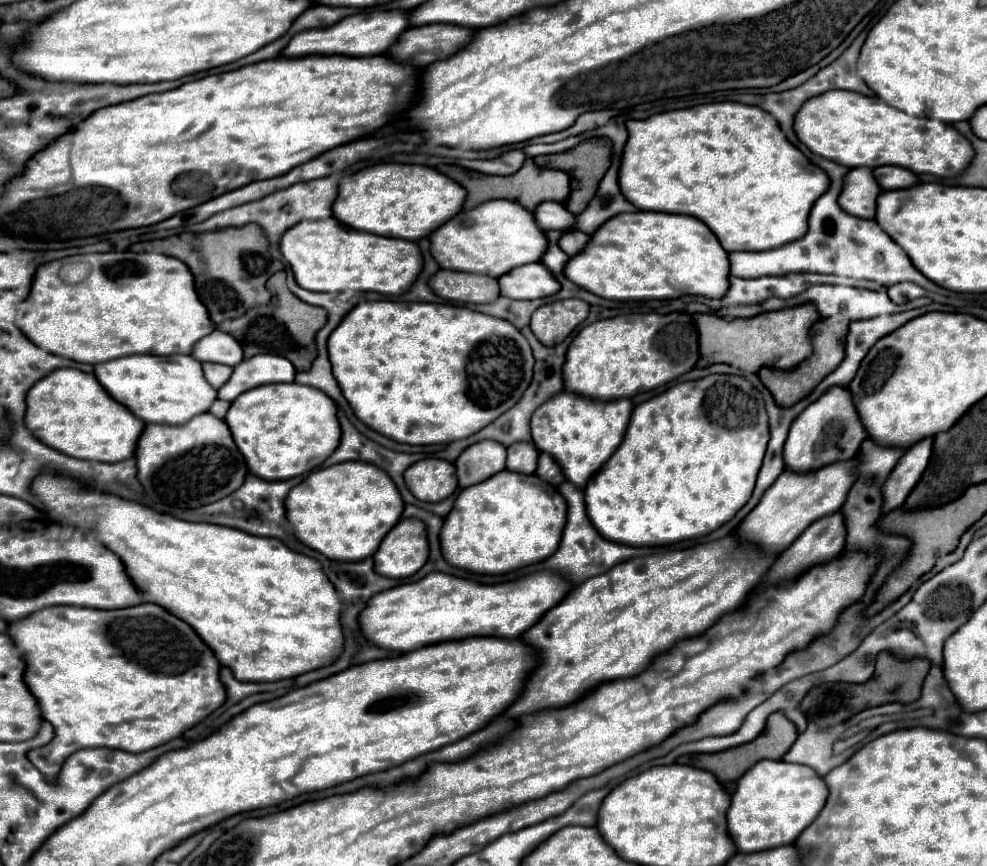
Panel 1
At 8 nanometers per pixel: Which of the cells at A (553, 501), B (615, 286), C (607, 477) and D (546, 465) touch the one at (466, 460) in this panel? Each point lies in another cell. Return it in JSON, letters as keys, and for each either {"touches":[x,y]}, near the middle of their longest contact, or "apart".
{"A":{"touches":[484,480]},"B":"apart","C":"apart","D":"apart"}

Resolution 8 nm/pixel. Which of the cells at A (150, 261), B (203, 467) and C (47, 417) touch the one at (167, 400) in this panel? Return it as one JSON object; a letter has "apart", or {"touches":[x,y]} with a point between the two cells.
{"A":{"touches":[146,353]},"B":{"touches":[177,424]},"C":{"touches":[118,400]}}

